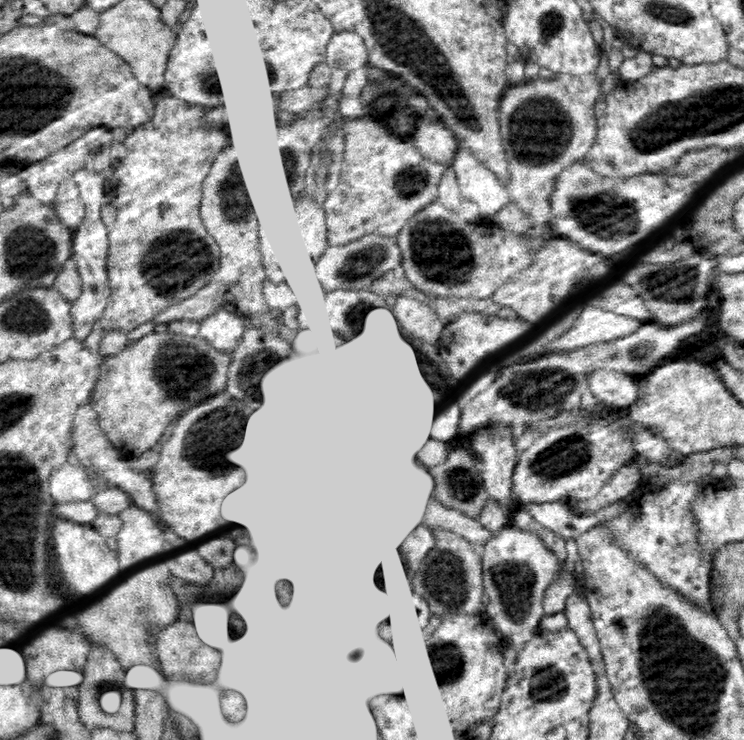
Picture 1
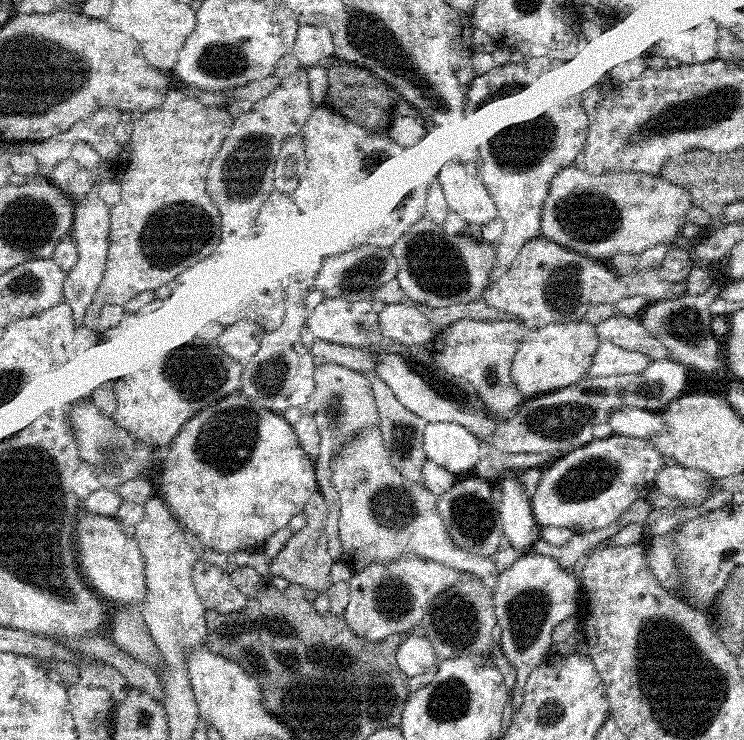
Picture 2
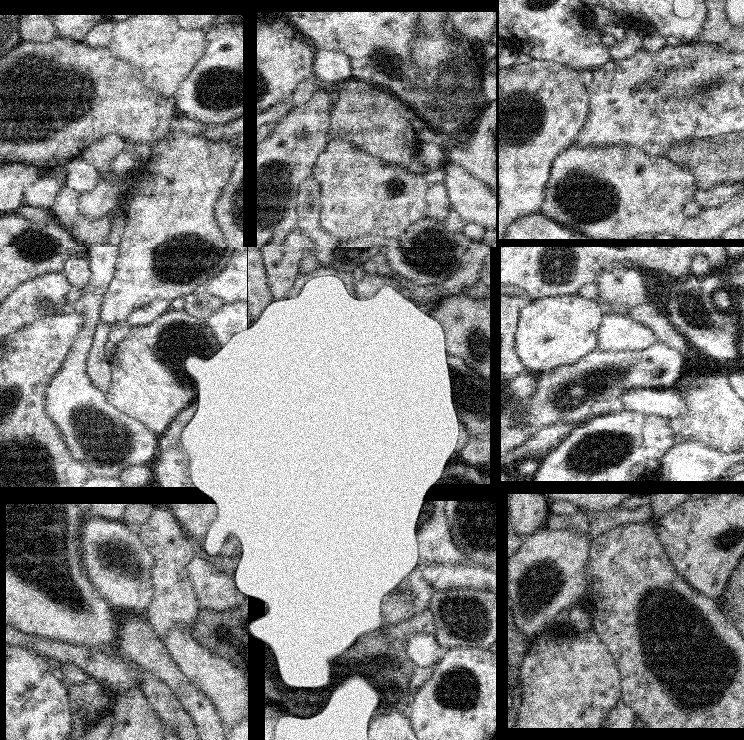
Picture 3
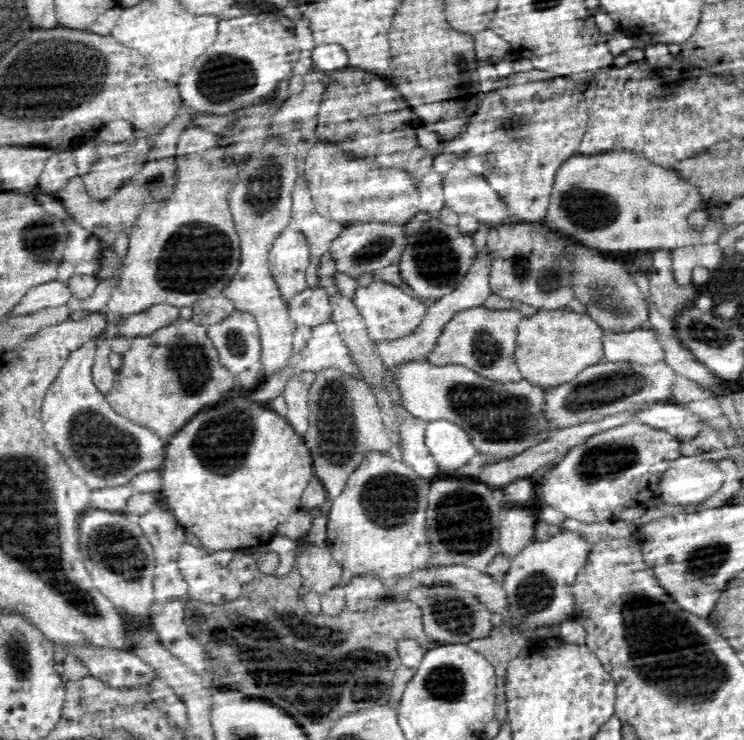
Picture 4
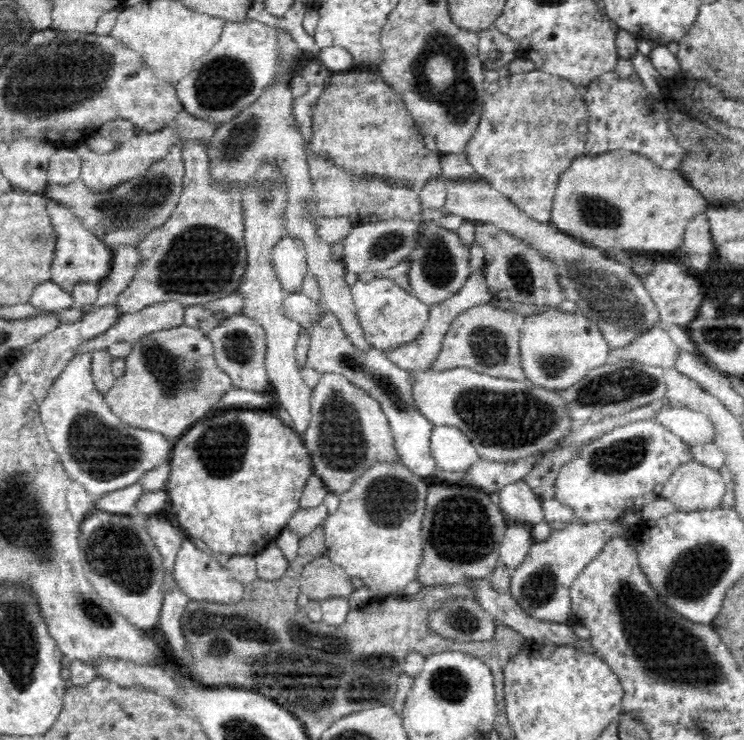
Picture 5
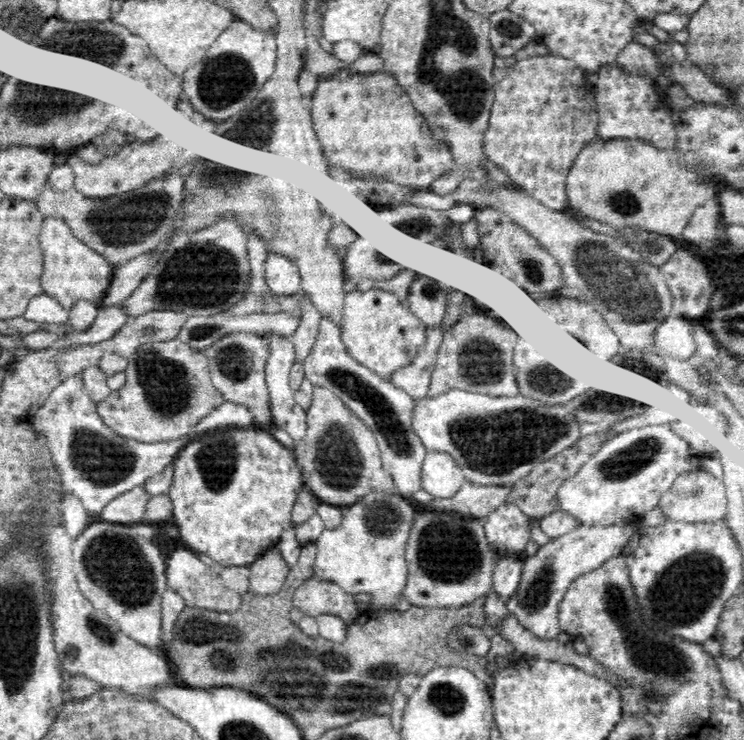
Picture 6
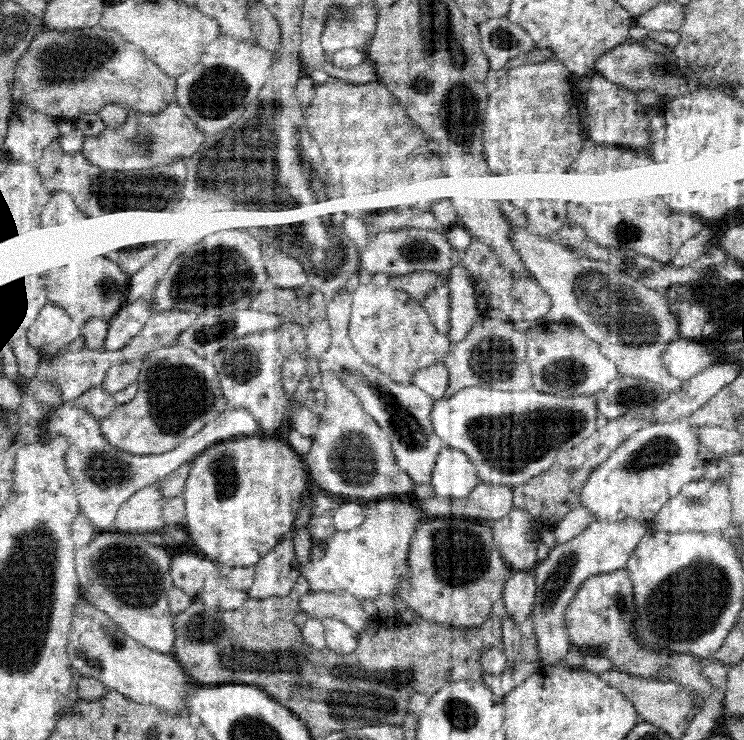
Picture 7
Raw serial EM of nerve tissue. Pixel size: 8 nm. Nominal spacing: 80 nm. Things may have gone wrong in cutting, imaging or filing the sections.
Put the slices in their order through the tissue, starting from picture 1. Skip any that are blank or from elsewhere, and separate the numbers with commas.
1, 2, 3, 4, 5, 6, 7

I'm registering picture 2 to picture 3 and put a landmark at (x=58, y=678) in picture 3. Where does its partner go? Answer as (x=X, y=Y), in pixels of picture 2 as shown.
(x=62, y=685)

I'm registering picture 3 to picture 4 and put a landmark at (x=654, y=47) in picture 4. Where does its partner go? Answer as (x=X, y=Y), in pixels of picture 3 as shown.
(x=656, y=39)

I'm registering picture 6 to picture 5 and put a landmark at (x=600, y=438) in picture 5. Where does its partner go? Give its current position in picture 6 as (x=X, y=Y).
(x=594, y=449)

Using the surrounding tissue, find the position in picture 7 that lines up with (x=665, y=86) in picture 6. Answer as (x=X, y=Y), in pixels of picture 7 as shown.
(x=653, y=86)

